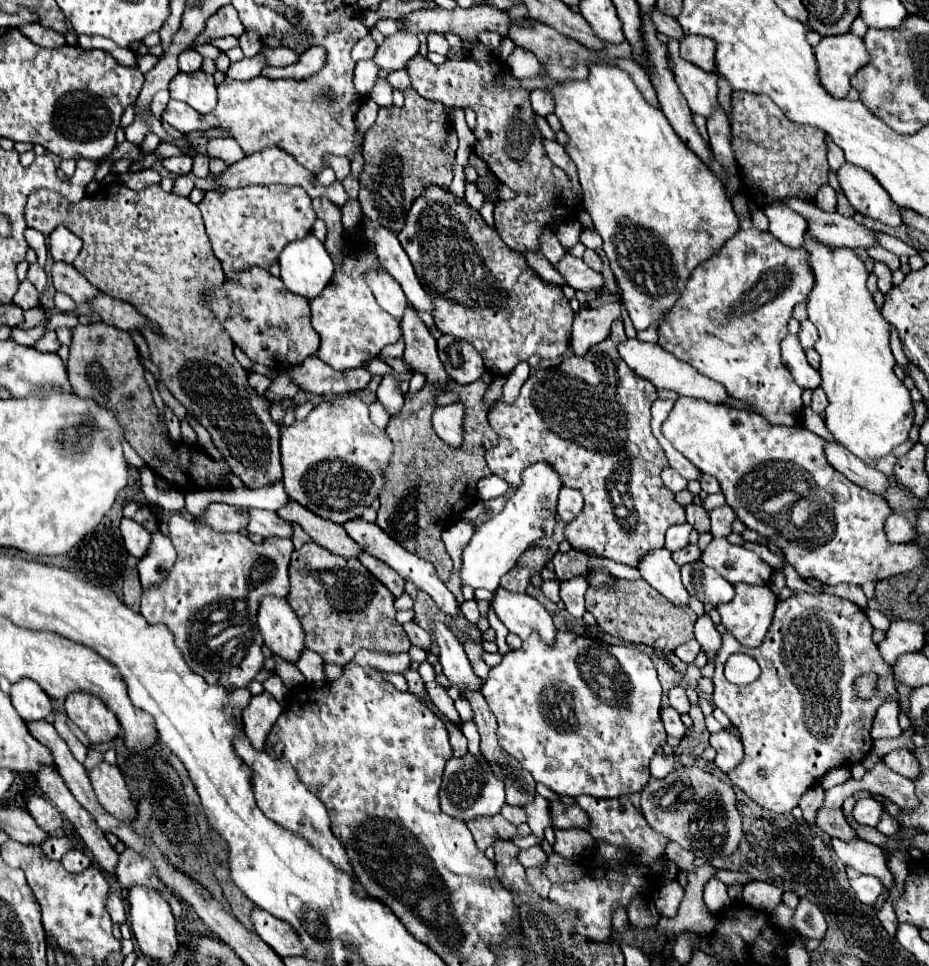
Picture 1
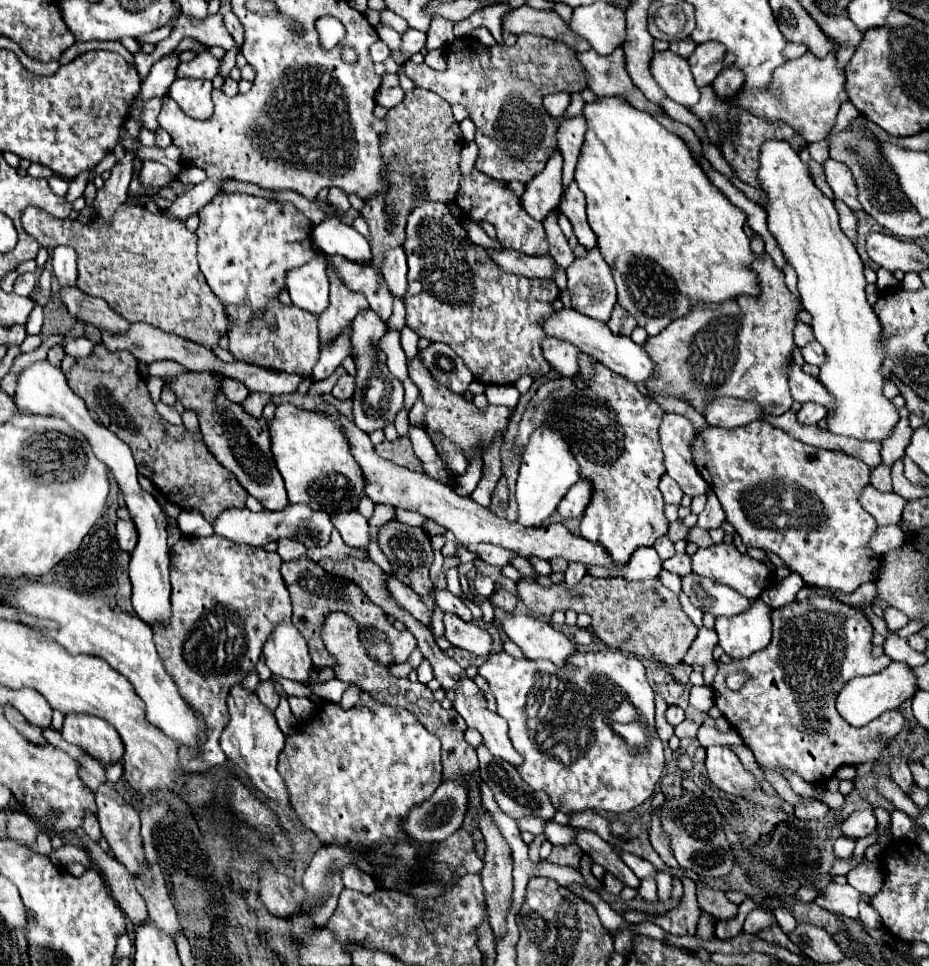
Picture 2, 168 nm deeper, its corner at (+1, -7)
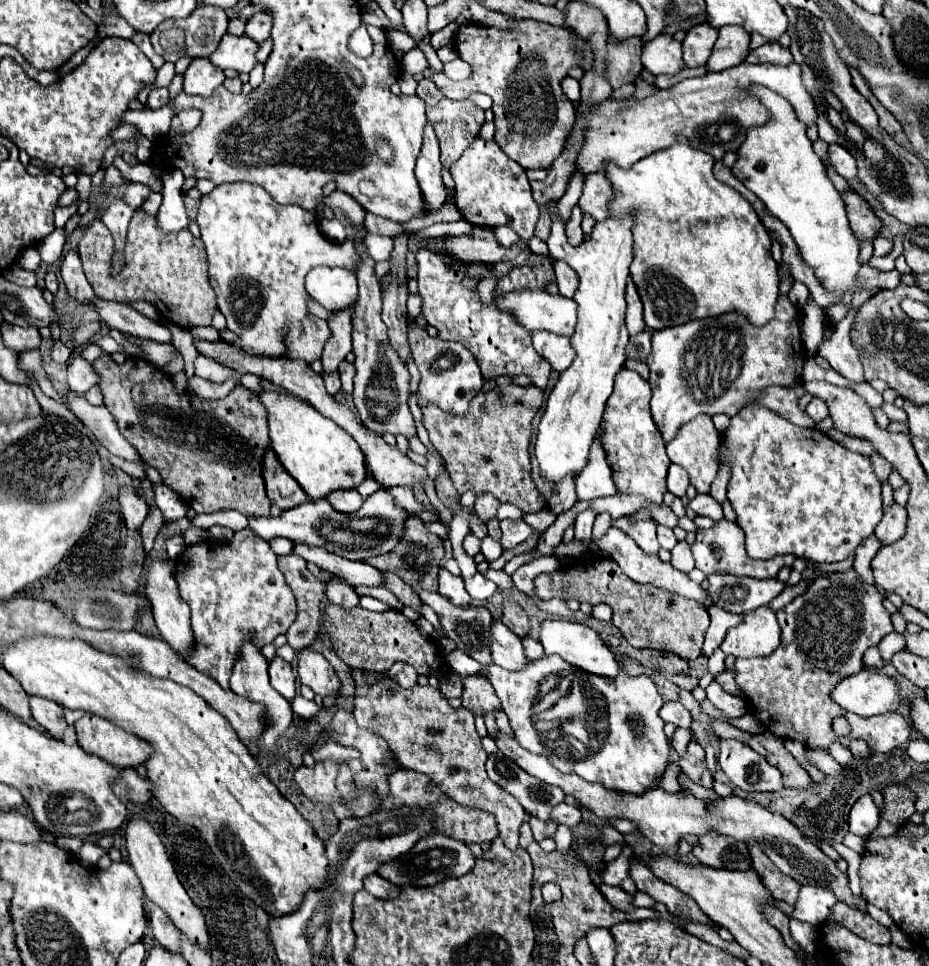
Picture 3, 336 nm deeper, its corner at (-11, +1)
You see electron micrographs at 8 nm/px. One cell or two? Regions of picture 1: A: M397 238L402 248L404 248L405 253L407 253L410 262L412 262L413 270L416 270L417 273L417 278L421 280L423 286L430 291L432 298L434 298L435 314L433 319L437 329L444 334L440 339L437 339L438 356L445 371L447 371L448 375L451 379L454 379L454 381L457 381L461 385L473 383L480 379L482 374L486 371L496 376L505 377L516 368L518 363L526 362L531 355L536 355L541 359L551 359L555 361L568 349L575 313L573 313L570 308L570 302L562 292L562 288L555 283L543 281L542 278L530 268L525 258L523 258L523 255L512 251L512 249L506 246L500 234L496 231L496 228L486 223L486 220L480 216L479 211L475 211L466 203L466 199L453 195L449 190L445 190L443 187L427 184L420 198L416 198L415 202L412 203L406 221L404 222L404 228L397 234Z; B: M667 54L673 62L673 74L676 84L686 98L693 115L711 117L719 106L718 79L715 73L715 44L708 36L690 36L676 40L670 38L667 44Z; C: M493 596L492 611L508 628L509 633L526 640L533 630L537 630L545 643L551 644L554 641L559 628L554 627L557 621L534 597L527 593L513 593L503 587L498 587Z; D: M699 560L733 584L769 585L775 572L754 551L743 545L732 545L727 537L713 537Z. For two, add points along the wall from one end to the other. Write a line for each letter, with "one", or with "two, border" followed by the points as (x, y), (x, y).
A: two, border (444, 334), (450, 333), (459, 338), (464, 338), (479, 354), (487, 370)
B: two, border (679, 40), (678, 54), (681, 57), (705, 70), (714, 71)
C: one
D: one

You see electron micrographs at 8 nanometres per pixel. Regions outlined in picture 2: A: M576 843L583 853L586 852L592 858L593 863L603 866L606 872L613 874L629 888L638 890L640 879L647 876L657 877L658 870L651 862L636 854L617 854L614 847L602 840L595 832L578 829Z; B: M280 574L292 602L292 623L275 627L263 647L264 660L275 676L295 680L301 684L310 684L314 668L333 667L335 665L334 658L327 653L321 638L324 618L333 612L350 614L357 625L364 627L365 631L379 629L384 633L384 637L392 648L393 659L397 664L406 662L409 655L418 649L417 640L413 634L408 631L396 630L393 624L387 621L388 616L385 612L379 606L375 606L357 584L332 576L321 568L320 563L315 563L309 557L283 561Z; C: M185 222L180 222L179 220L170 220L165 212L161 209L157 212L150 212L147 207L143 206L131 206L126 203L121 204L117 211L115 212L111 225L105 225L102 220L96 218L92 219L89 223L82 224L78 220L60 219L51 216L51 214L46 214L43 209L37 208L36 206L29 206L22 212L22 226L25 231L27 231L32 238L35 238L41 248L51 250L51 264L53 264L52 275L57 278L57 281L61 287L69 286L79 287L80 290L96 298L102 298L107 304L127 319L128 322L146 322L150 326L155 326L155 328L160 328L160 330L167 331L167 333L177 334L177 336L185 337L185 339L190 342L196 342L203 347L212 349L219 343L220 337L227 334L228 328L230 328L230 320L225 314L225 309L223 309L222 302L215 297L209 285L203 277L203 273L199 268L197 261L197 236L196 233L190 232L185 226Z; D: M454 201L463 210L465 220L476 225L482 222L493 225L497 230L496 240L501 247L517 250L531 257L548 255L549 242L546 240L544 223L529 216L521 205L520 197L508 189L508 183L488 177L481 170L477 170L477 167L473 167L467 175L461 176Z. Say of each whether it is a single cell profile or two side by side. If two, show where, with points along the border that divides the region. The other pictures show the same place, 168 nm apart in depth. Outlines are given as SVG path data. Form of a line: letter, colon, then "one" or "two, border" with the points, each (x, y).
A: two, border (620, 855), (620, 859), (640, 878)
B: two, border (292, 622), (292, 625), (306, 641), (308, 653), (315, 667)
C: two, border (51, 250), (56, 245), (64, 244), (68, 245), (75, 252), (76, 284)
D: one

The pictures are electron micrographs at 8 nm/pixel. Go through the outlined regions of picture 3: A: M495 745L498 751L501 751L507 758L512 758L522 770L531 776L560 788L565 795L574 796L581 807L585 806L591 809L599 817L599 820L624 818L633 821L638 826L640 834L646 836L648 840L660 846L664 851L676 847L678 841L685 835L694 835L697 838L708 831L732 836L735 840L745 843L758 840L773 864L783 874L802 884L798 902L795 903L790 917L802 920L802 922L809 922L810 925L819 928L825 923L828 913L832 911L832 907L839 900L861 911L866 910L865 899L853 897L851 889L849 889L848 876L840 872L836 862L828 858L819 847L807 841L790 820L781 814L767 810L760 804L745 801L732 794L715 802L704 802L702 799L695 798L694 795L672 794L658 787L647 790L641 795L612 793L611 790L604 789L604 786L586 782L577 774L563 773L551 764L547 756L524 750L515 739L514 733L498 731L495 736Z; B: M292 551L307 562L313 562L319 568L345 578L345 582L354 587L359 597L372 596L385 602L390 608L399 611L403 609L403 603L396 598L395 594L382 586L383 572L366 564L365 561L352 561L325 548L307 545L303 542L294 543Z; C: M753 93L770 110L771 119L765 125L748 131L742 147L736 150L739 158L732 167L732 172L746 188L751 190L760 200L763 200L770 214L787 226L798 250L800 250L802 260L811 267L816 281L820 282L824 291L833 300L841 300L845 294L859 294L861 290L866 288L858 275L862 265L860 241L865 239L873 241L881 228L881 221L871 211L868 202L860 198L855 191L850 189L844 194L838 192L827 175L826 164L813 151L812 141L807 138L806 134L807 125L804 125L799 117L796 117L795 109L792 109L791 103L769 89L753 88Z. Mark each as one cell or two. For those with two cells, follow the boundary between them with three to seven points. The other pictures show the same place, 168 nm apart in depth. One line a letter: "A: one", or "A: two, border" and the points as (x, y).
A: two, border (802, 885), (829, 886), (839, 899)
B: two, border (381, 585), (367, 585), (353, 586)
C: two, border (841, 194), (850, 228), (859, 241)

